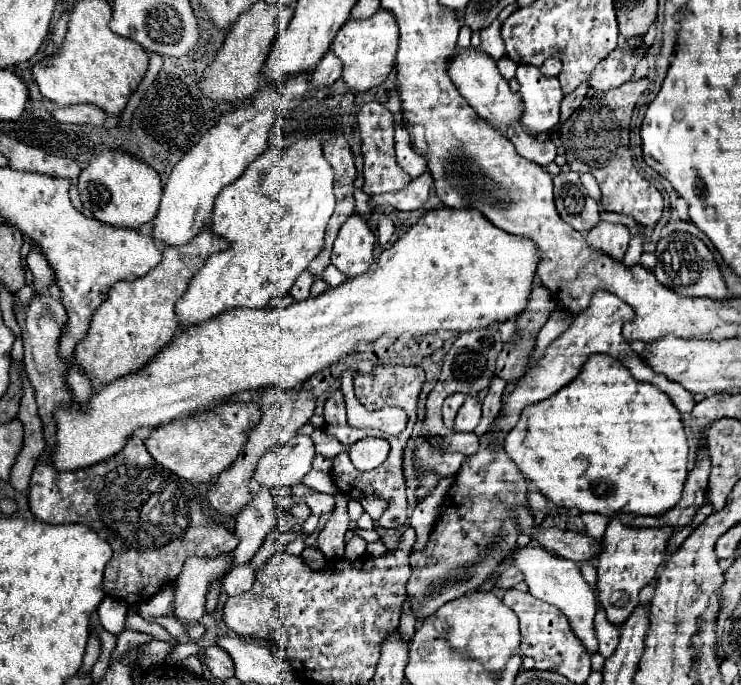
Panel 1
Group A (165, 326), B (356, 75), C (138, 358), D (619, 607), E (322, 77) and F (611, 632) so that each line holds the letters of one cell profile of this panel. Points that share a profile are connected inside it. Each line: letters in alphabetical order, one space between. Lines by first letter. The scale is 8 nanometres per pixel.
A C
B
D
E
F

